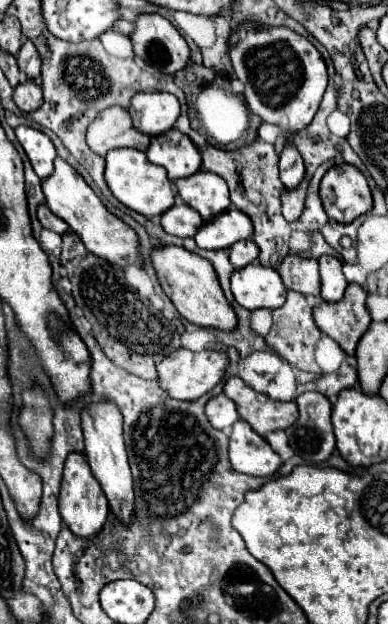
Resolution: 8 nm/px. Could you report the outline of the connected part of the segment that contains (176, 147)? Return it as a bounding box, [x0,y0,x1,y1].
[147,130,201,180]

